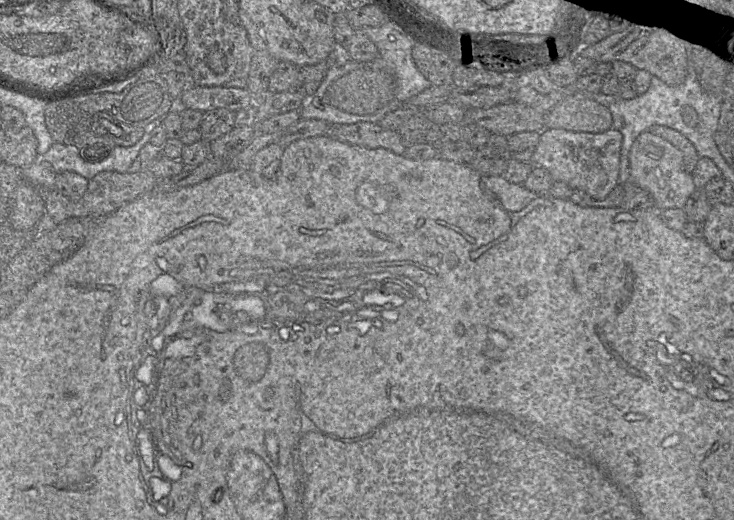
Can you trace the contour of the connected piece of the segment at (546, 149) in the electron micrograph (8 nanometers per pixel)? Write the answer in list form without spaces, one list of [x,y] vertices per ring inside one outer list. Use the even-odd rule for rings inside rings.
[[[613,127],[601,133],[573,132],[565,129],[543,129],[531,158],[533,166],[547,169],[554,181],[563,181],[594,199],[604,199],[619,184],[623,136]]]

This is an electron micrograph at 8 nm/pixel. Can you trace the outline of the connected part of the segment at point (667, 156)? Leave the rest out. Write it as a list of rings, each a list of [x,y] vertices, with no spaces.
[[[648,130],[634,140],[628,158],[629,181],[651,194],[657,211],[683,209],[687,199],[696,190],[692,174],[684,169],[682,152],[669,141]]]

